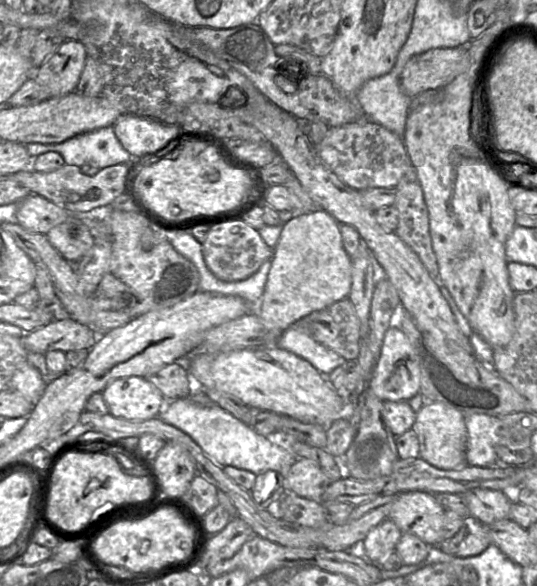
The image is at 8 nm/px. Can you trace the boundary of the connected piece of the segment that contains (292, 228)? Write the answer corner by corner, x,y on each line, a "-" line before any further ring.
322,209
297,215
283,224
276,256
280,256
283,285
274,287
275,293
268,300
267,295
262,295
253,312
269,332
268,342
276,341
292,324
310,313
348,298
352,286
353,261
345,251
340,223

